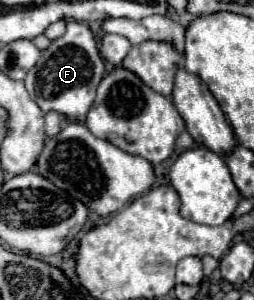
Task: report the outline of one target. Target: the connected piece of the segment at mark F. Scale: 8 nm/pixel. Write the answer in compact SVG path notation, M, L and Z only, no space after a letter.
M67 22L67 32L43 50L39 62L27 72L25 88L43 112L59 112L73 120L83 120L95 100L95 90L105 76L105 60L97 50L97 40L87 24Z

